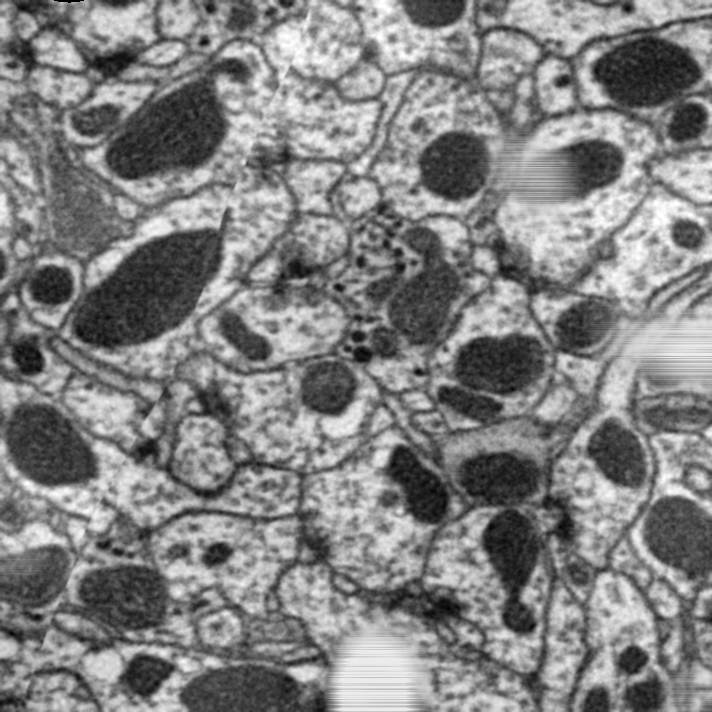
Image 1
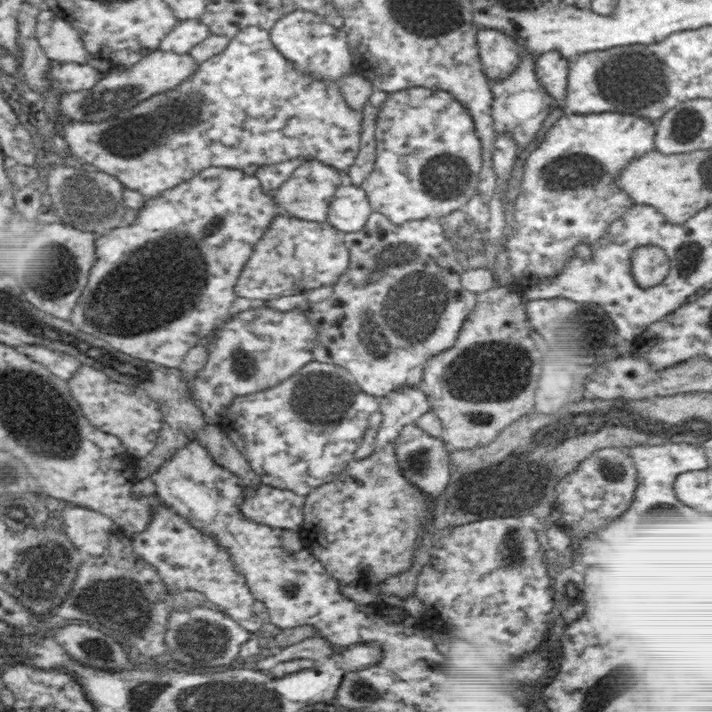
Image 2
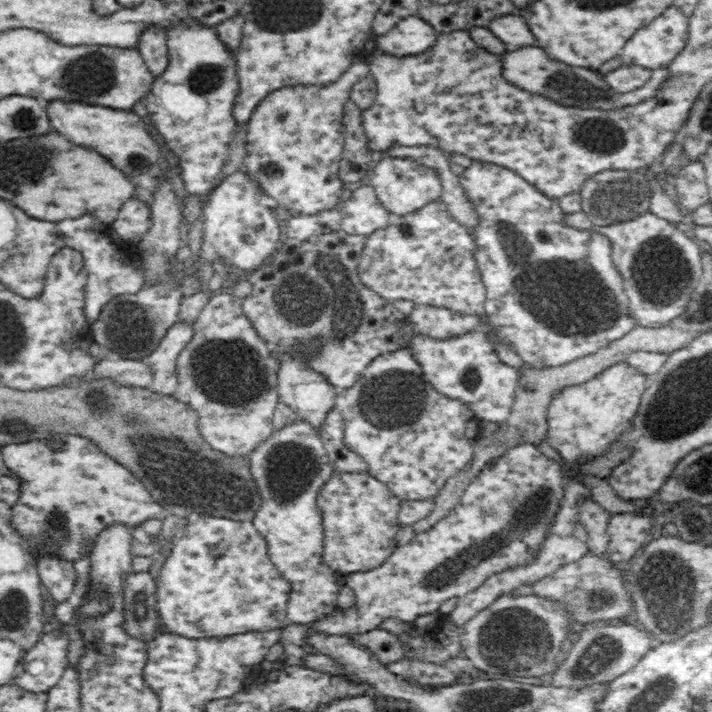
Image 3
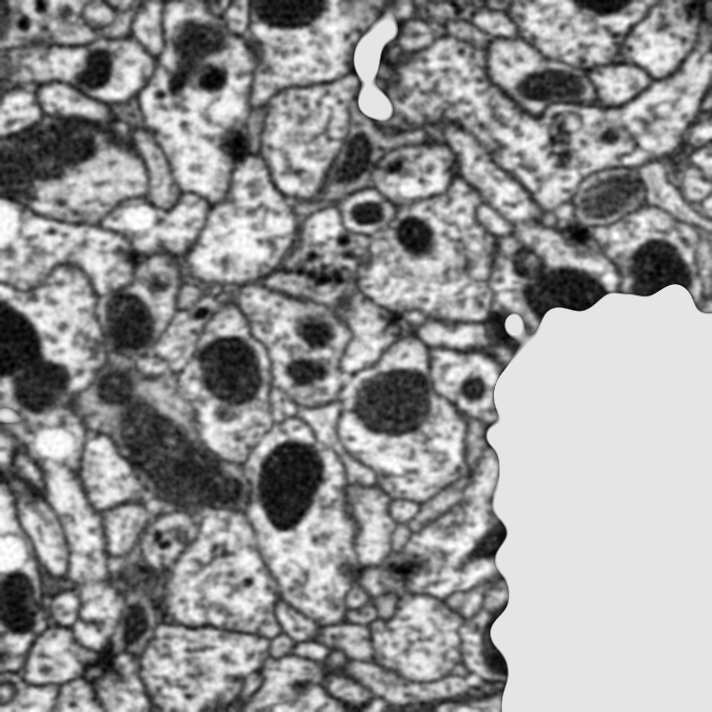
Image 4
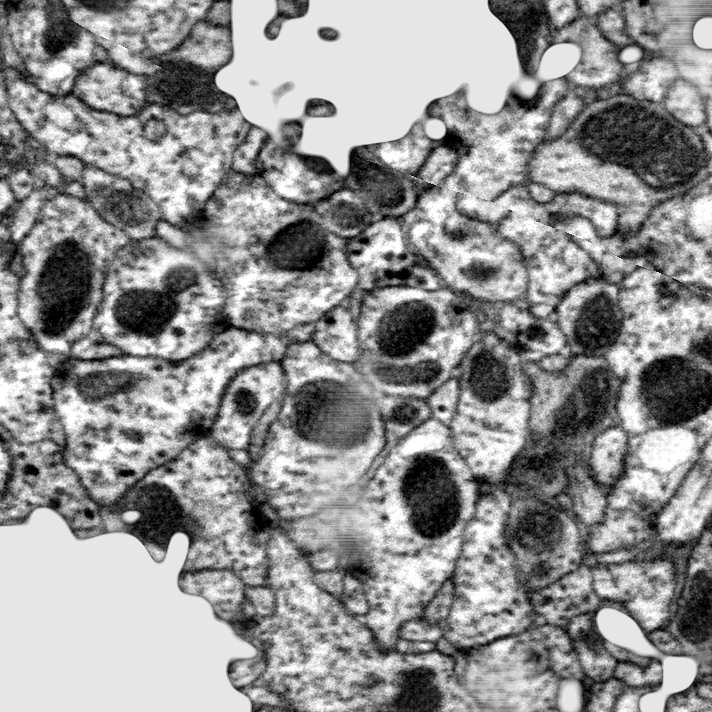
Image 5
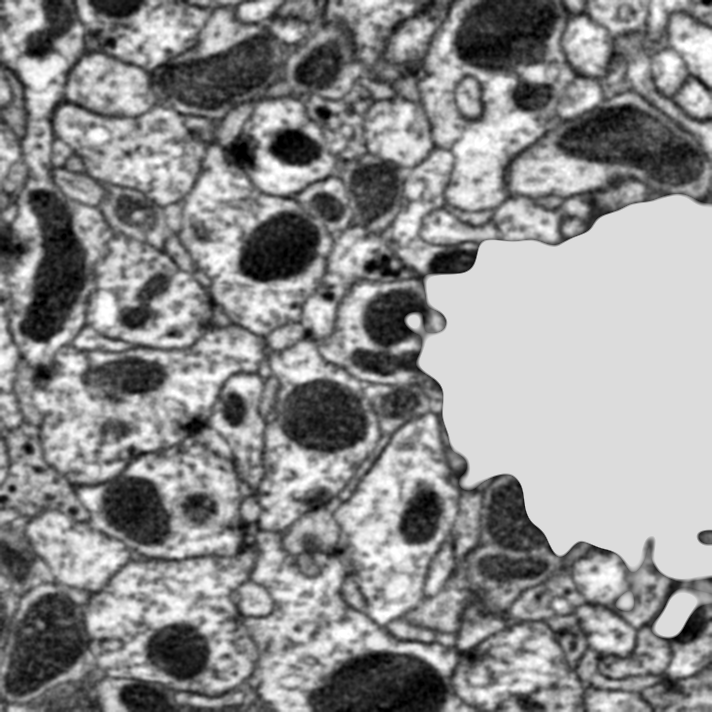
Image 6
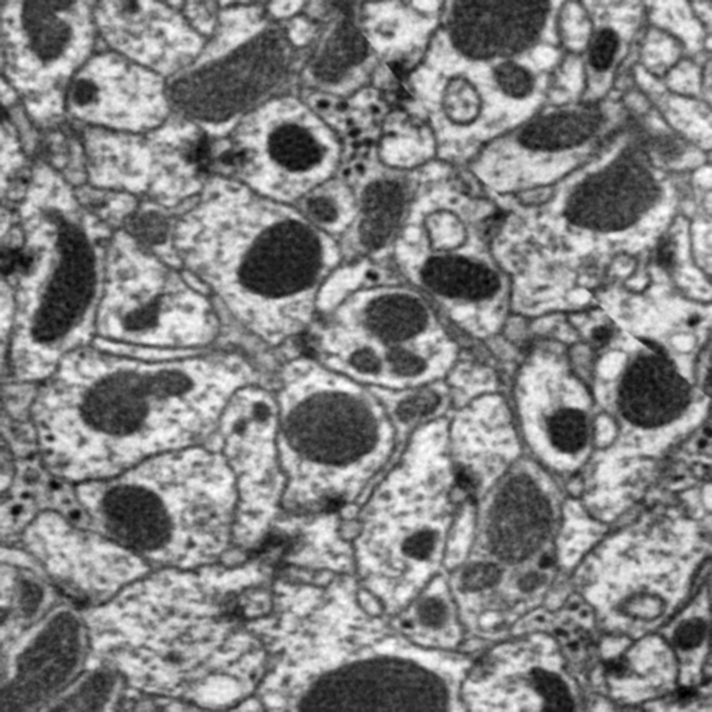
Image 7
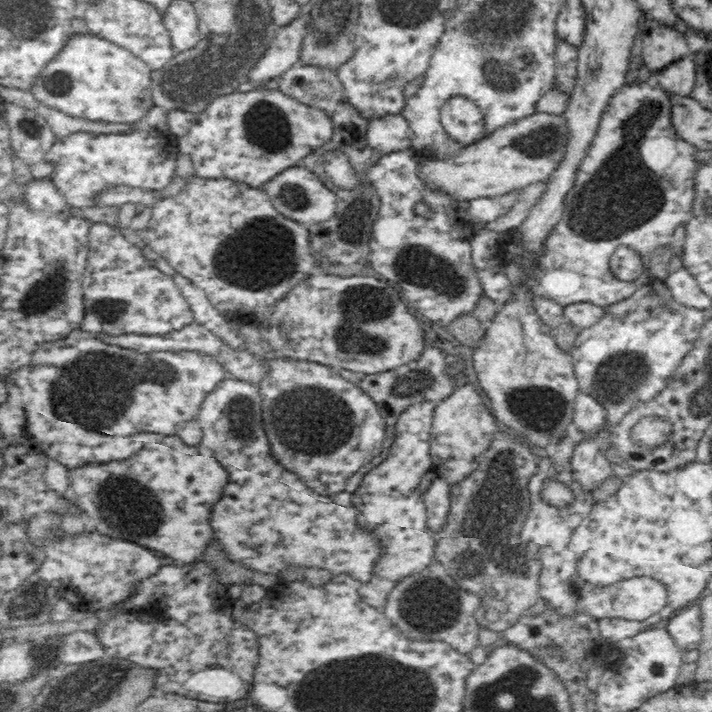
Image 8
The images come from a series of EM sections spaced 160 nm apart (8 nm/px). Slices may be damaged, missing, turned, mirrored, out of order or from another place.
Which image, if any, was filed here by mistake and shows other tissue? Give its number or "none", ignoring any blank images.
none

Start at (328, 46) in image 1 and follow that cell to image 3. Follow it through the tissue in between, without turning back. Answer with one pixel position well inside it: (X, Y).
(412, 35)

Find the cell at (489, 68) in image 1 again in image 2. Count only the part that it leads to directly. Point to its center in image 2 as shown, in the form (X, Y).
(500, 56)

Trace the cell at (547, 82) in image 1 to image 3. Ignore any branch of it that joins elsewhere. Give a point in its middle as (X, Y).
(151, 43)

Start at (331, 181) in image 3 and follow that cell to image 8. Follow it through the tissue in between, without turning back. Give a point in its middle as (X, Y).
(391, 134)

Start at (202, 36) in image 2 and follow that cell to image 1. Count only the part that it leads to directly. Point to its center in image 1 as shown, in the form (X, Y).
(166, 52)

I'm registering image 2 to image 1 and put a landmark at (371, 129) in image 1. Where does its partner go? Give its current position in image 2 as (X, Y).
(366, 140)

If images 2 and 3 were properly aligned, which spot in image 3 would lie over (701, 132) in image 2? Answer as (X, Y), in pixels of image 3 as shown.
(10, 132)

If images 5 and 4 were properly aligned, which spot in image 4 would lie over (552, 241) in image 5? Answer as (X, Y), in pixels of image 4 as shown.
(168, 236)

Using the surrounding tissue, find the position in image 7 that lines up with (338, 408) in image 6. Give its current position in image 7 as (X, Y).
(347, 416)

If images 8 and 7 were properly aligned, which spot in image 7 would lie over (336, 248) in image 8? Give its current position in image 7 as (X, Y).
(354, 258)

